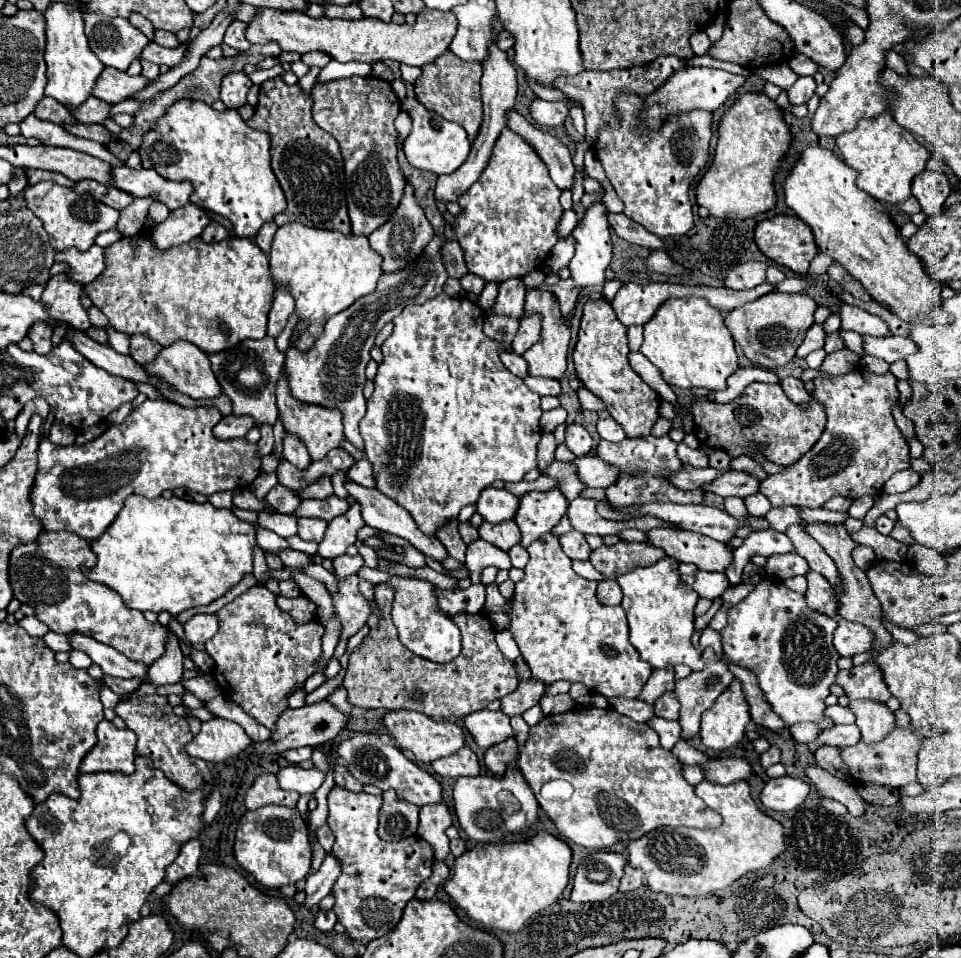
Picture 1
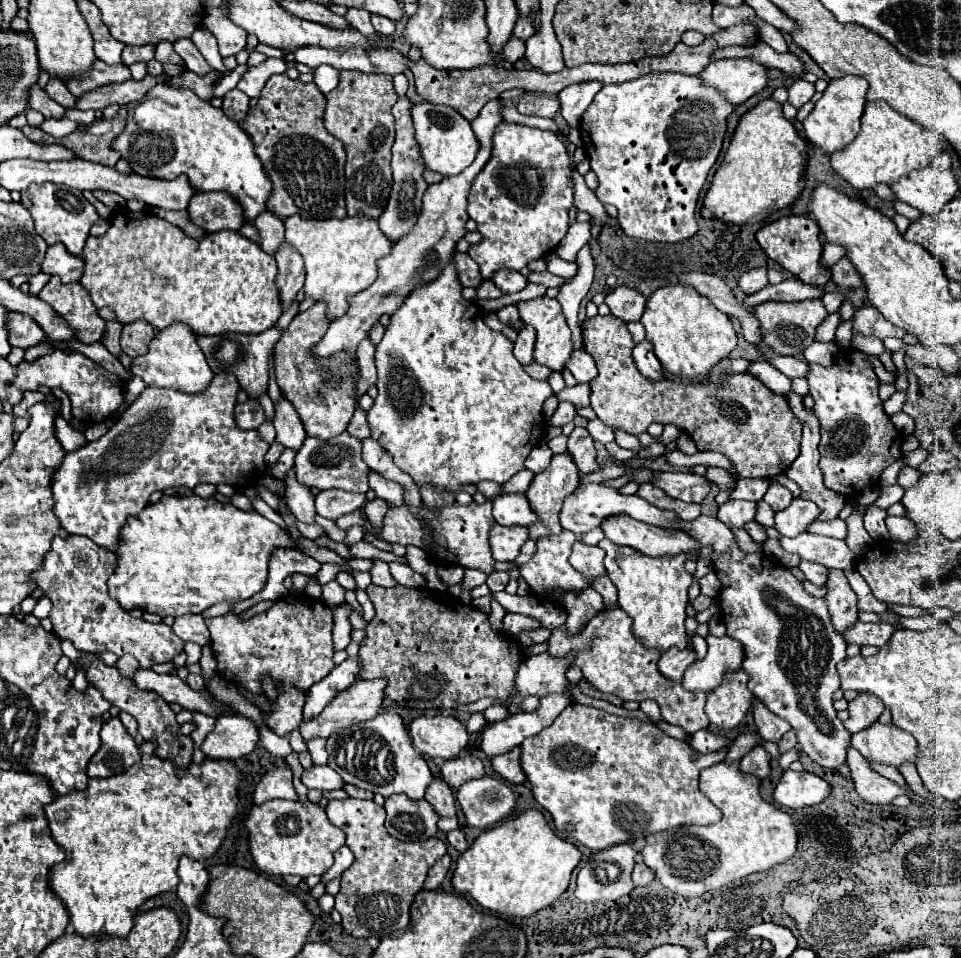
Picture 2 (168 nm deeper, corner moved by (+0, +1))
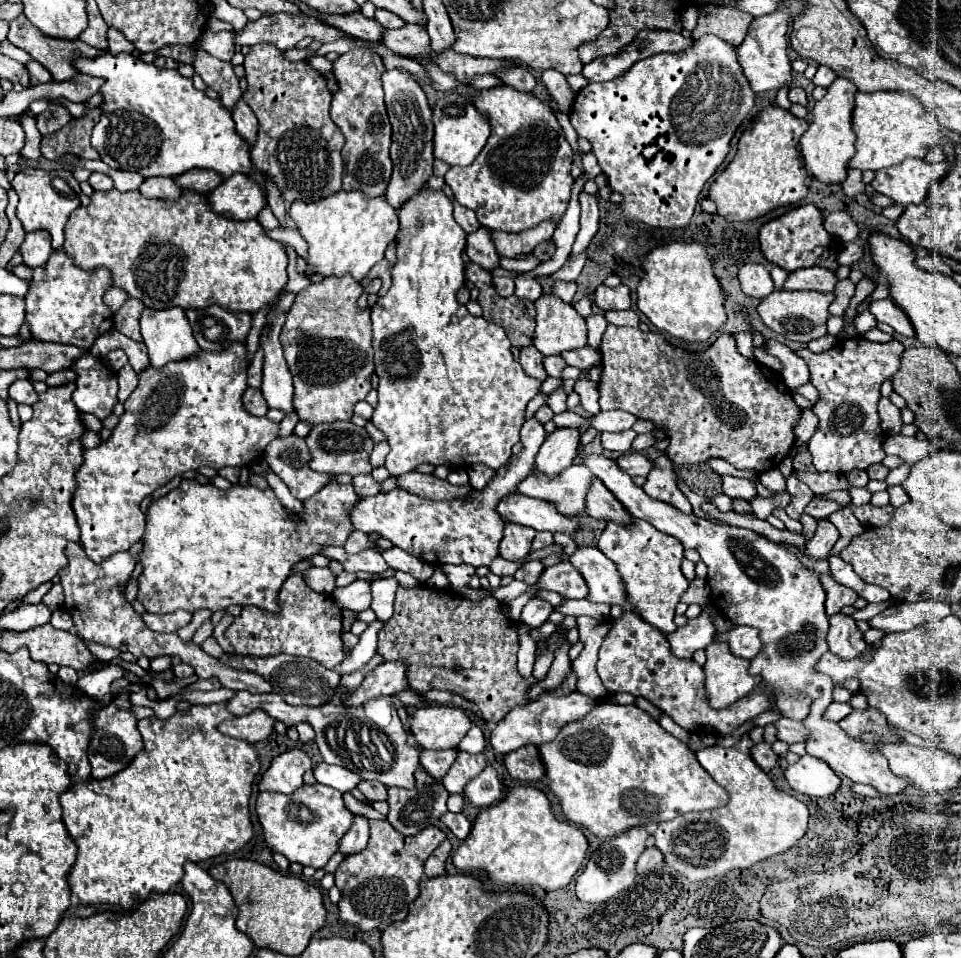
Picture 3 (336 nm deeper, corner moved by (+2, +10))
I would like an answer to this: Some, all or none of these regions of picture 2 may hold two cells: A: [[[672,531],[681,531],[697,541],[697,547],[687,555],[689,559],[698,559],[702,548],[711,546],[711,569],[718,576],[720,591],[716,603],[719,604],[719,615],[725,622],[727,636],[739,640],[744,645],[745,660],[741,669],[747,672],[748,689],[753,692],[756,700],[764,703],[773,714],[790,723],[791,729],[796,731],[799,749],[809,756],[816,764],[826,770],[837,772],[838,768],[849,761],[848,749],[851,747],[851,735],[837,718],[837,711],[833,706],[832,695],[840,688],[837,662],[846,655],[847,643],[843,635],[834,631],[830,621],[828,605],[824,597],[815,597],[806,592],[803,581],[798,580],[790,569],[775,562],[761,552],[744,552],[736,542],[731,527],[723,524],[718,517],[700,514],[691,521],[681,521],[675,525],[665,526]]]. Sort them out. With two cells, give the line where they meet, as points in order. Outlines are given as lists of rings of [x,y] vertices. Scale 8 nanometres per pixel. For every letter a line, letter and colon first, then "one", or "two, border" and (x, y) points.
A: one

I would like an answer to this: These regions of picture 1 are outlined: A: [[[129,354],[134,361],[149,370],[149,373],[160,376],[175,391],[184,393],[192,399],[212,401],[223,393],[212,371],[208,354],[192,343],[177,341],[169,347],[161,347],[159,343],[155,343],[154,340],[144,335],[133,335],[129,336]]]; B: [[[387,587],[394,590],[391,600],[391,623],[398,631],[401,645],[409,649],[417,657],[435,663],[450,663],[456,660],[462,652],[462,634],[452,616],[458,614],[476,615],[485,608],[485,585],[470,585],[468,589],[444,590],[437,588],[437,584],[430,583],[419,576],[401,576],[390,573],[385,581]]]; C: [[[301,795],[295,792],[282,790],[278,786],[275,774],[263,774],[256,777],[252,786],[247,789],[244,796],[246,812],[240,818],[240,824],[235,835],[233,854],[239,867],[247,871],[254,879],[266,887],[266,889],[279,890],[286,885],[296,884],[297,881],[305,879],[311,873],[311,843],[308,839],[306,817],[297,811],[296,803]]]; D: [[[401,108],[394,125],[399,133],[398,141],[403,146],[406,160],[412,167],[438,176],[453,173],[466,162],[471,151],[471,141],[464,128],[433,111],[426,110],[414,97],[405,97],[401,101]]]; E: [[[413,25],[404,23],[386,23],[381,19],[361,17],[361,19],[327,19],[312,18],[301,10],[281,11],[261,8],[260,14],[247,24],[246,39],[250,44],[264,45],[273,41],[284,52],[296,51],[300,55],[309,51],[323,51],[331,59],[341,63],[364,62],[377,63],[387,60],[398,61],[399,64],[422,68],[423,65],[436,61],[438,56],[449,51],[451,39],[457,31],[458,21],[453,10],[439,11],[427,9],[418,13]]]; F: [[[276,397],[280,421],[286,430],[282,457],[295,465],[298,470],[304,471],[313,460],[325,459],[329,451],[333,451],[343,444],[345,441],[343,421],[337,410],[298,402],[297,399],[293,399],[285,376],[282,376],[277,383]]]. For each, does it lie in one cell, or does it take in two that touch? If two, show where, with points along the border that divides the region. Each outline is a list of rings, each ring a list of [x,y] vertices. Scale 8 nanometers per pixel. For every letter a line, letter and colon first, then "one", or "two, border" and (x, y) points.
A: two, border (163, 347), (153, 361), (142, 364)
B: two, border (438, 588), (436, 592), (437, 603), (451, 617)
C: two, border (294, 808), (278, 804), (265, 804), (261, 807), (247, 810)
D: two, border (402, 109), (409, 115), (411, 126), (409, 133), (401, 142)
E: one
F: two, border (286, 432), (293, 434), (303, 444), (312, 460)

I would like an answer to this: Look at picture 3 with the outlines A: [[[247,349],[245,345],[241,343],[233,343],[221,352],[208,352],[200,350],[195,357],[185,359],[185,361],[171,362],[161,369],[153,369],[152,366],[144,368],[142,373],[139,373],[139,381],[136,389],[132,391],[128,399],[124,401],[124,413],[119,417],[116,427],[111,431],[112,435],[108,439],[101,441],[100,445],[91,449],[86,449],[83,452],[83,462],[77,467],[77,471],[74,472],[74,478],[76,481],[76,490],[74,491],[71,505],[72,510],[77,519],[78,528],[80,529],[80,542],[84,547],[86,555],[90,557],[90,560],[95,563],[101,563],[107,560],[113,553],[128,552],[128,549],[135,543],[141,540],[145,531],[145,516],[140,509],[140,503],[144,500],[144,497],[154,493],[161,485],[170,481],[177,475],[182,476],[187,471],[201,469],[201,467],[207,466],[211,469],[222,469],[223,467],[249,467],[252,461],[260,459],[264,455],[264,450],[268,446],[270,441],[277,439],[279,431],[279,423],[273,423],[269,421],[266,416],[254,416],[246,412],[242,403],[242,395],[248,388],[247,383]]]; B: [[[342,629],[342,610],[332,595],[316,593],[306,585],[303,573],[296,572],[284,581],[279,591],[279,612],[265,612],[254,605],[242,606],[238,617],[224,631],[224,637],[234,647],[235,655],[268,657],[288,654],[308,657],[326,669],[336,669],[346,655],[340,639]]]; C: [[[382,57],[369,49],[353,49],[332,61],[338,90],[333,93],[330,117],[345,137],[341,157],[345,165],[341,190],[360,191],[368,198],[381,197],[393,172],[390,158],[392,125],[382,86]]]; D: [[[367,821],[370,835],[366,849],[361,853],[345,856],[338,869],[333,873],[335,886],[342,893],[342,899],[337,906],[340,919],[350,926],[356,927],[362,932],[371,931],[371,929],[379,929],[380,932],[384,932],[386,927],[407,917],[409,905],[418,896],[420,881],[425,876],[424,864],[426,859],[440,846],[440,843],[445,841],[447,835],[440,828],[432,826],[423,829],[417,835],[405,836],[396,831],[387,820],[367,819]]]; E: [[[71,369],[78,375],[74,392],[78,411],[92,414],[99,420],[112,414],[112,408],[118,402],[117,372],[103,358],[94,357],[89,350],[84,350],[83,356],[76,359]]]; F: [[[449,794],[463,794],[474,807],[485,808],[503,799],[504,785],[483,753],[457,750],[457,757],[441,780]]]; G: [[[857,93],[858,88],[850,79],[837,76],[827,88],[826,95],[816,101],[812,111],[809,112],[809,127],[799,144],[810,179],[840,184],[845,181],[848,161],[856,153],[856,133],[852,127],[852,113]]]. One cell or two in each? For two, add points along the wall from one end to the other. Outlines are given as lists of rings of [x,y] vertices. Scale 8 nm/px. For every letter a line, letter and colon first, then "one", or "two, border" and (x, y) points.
A: one
B: one
C: one
D: one
E: one
F: two, border (487, 766), (465, 785), (463, 793)
G: one

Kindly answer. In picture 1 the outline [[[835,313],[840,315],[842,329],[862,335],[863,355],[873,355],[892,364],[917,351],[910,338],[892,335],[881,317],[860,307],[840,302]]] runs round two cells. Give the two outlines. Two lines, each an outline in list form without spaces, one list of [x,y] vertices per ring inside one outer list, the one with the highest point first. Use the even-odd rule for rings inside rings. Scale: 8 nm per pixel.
[[[840,302],[835,313],[840,315],[841,328],[858,333],[859,335],[873,335],[876,337],[889,336],[891,330],[886,322],[877,315],[871,315],[860,307]]]
[[[892,334],[883,337],[862,335],[862,349],[863,355],[873,355],[889,364],[904,360],[907,355],[917,351],[917,347],[910,338]]]

